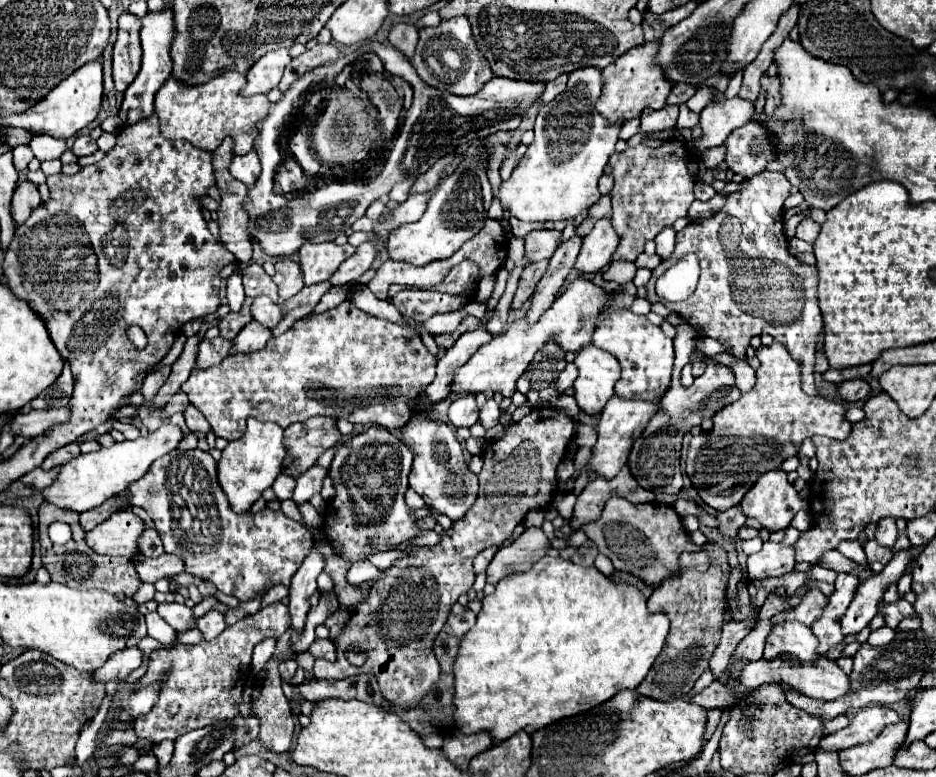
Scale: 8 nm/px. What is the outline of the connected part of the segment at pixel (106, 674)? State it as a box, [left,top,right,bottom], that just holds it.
[94,647,142,683]

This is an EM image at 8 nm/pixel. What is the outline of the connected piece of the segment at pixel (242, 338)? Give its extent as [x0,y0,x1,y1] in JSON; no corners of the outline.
[230,321,272,353]

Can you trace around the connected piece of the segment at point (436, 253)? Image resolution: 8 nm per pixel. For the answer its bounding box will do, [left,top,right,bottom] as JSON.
[390,141,492,265]

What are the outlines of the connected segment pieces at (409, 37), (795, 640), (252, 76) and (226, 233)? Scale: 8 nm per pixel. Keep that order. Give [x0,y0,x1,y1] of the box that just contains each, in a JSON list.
[[388,23,418,59],[764,621,820,663],[240,49,290,97],[212,139,252,263]]

